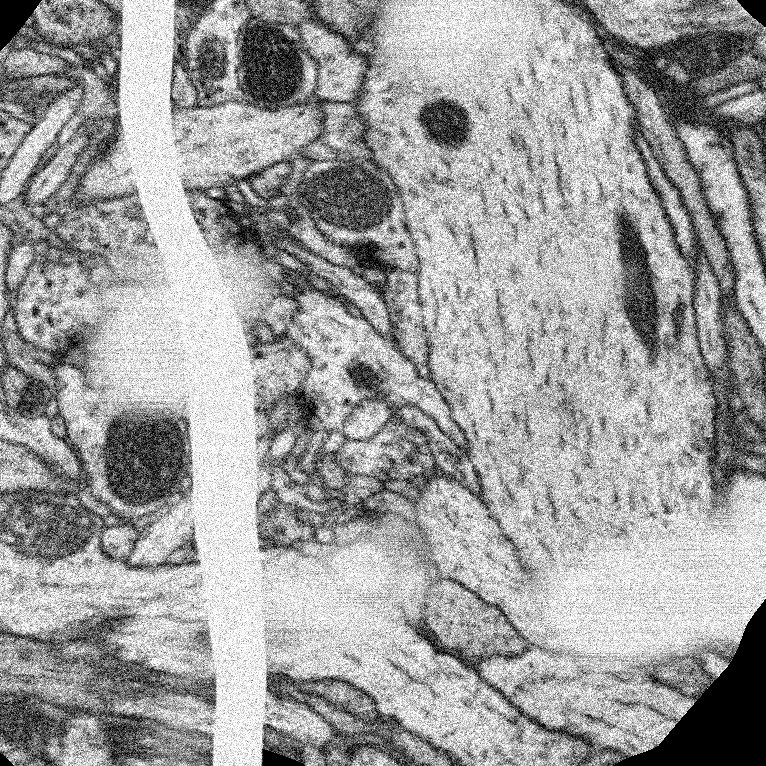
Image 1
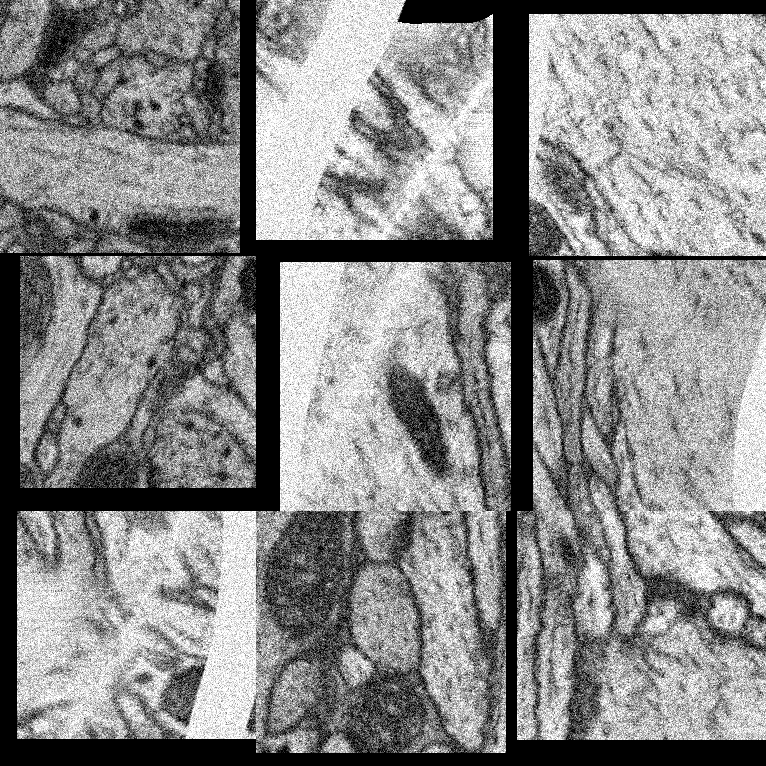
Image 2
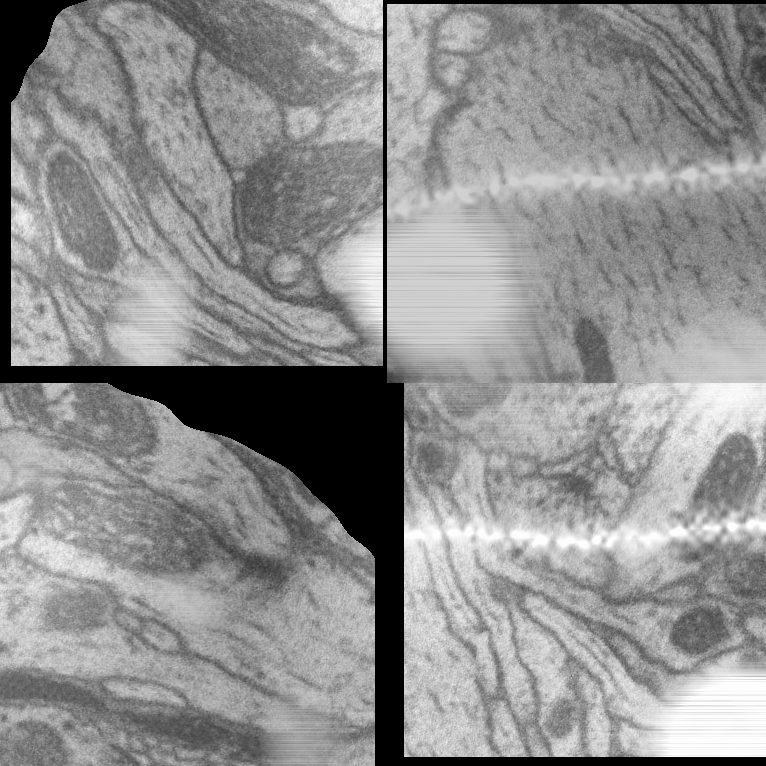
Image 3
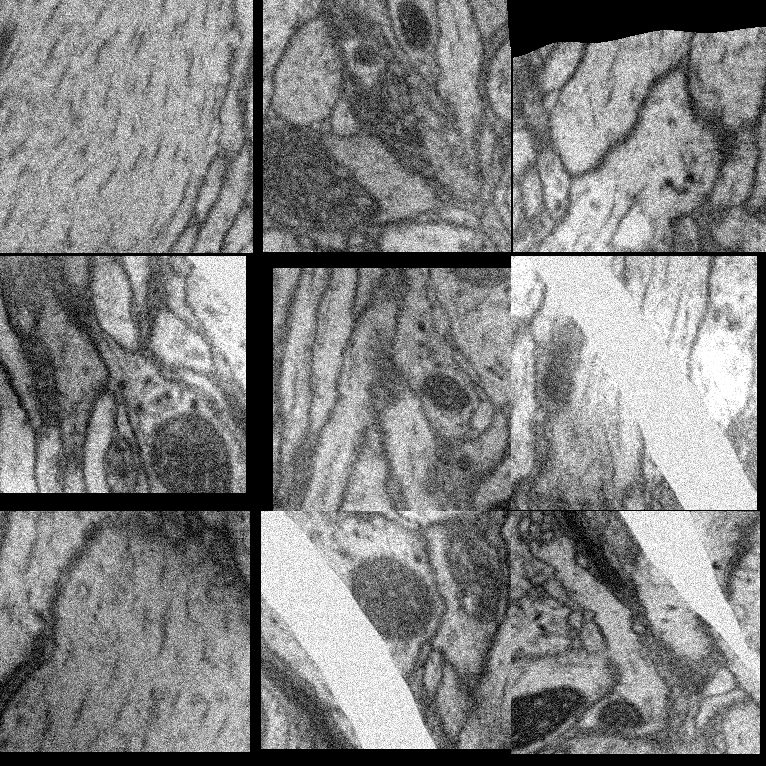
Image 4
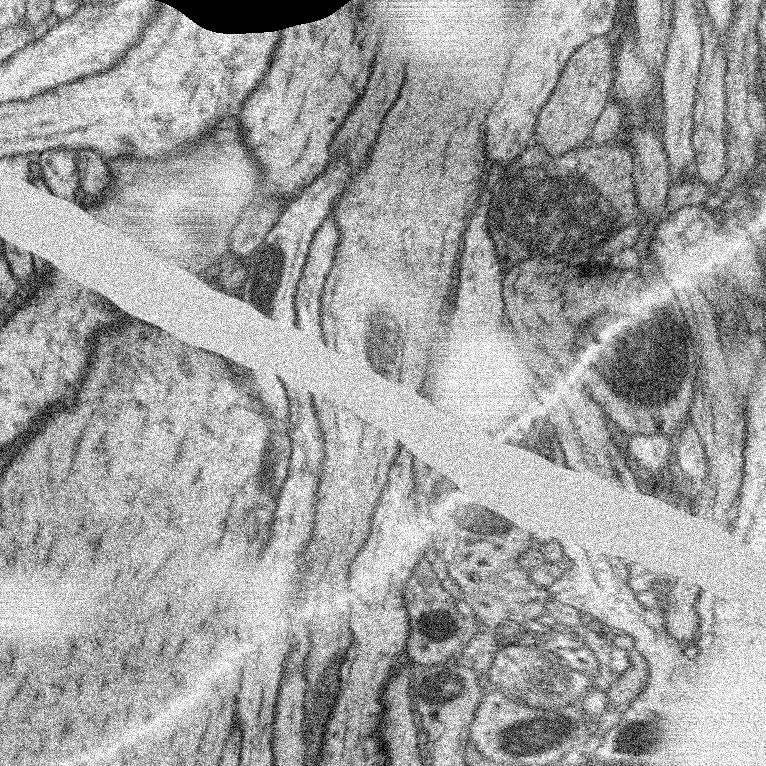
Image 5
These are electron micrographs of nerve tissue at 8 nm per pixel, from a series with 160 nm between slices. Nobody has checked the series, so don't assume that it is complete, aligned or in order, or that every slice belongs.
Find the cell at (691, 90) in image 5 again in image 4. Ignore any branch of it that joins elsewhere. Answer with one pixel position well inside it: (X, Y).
(412, 9)

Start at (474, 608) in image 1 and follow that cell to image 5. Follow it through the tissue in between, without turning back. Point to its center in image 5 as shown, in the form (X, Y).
(569, 115)

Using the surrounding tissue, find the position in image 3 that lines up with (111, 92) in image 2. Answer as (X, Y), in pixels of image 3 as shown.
(651, 390)

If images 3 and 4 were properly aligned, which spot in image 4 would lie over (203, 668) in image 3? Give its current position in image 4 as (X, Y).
(440, 707)

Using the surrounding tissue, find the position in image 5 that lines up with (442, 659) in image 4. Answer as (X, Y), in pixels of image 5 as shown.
(706, 429)

